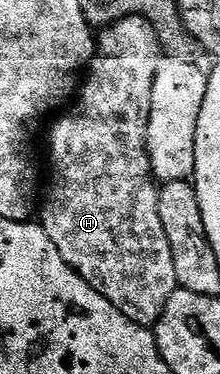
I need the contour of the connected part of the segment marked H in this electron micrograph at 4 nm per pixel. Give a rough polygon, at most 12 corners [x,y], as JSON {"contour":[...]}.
{"contour":[[99,33],[39,223],[151,329],[176,293],[148,119],[162,49]]}

